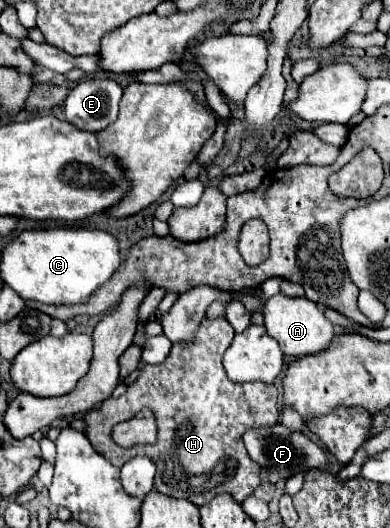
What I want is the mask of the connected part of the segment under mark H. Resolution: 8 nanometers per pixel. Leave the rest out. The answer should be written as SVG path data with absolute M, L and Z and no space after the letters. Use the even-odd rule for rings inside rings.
M203 319L195 345L187 349L181 345L173 347L161 365L141 363L137 381L129 383L119 399L109 399L83 417L83 433L93 449L117 467L137 455L151 457L157 465L155 489L169 497L189 499L197 507L211 501L217 493L229 493L239 503L249 497L259 485L259 465L247 455L241 435L249 427L277 423L277 389L261 381L235 383L227 377L221 359L233 335L235 331L227 319ZM141 409L153 411L157 441L153 445L117 445L111 439L115 423L135 417Z

